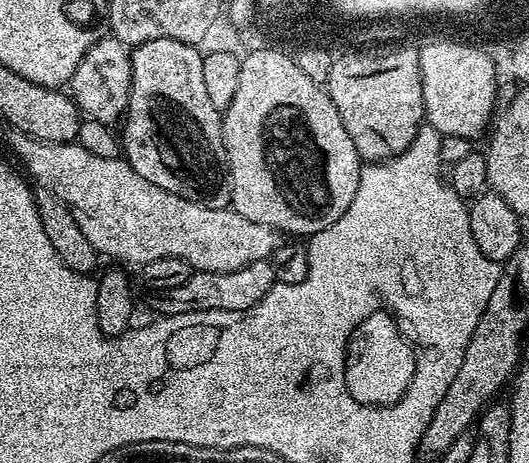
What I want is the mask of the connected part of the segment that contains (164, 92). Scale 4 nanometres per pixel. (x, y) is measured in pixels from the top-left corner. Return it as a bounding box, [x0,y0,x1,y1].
[120,38,230,208]

